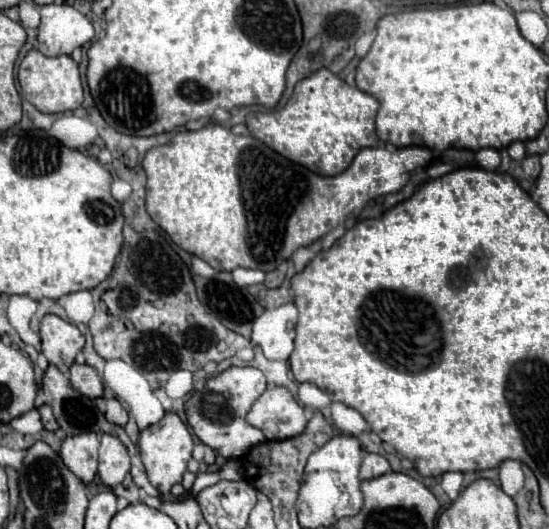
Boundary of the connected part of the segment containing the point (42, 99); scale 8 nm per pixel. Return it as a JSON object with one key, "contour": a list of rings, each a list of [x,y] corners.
{"contour":[[[30,50],[26,54],[26,58],[20,62],[18,82],[22,88],[22,98],[28,100],[32,106],[36,106],[44,114],[58,114],[58,112],[76,110],[84,100],[78,64],[66,54],[56,56],[56,58],[48,58],[38,50]]]}

